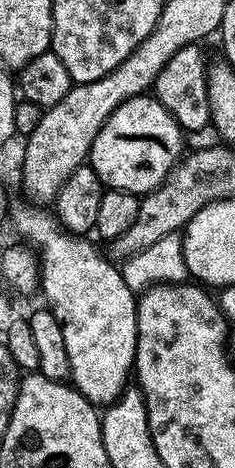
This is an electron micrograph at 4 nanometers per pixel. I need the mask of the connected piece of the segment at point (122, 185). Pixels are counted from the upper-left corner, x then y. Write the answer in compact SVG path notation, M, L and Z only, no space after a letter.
M155 96L131 97L113 111L102 131L98 131L90 154L92 170L109 189L137 195L150 193L166 180L185 152L183 136L179 123Z

